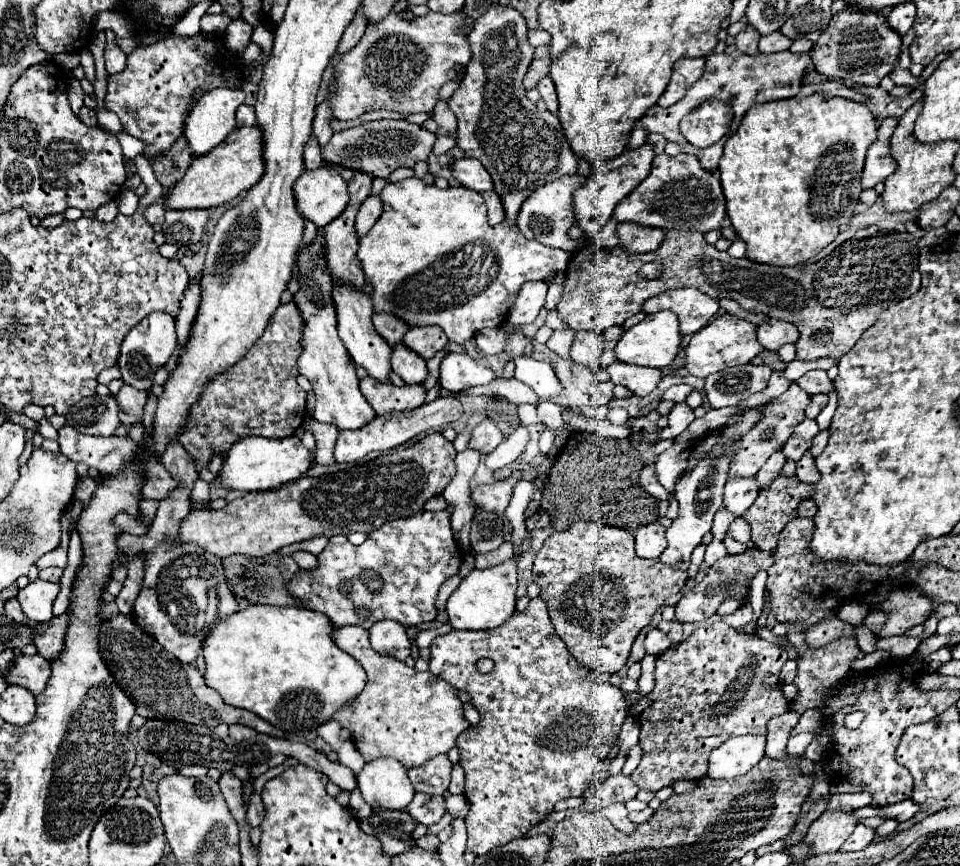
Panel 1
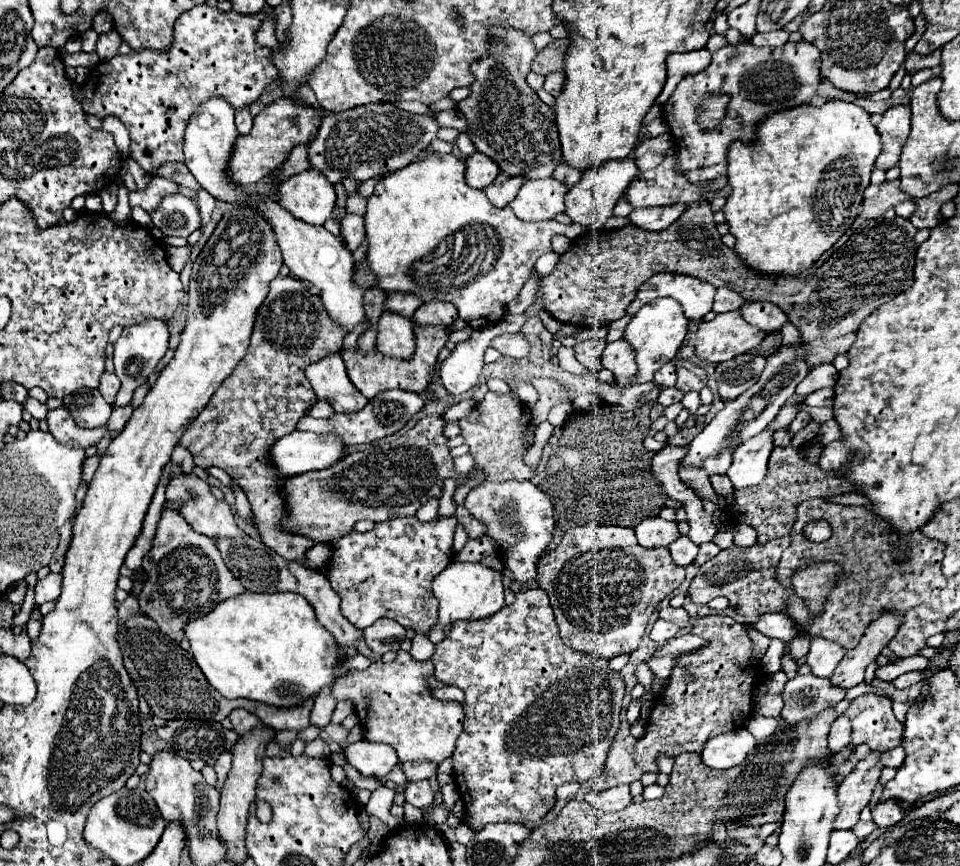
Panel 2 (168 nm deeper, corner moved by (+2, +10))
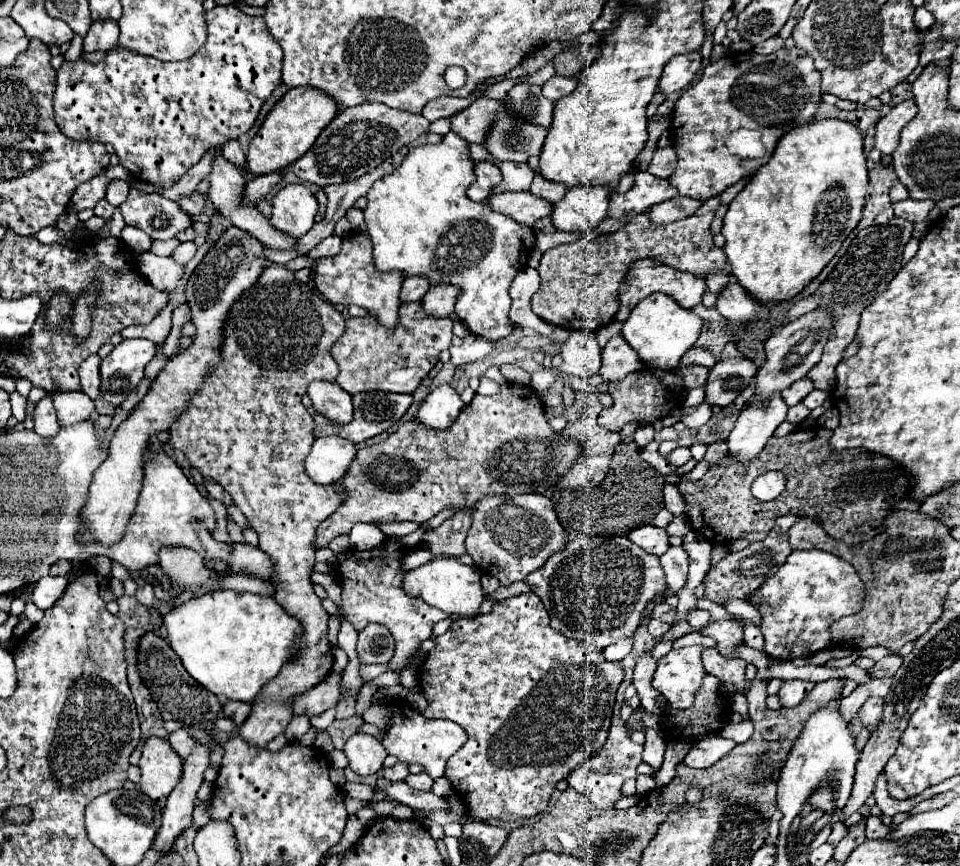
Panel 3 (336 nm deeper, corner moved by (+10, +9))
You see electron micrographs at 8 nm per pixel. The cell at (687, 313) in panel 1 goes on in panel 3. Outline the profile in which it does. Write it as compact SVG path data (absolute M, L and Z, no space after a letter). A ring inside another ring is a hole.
M636 260L630 266L624 282L620 284L620 290L618 290L620 310L616 312L614 320L616 322L626 322L626 318L632 312L632 308L640 300L644 300L646 296L650 296L654 292L664 292L664 294L672 296L682 308L694 308L694 306L698 306L702 302L702 296L706 292L706 282L700 276L694 276L694 274L688 274L688 272L678 272L678 270L672 270L670 266L664 266L664 264L656 264L654 266L654 262L650 262L650 260Z

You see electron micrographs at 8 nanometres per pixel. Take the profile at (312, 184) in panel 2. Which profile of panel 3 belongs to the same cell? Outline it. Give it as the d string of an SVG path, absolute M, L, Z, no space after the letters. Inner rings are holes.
M302 184L282 188L272 200L272 226L294 240L302 238L312 226L318 204L314 194Z

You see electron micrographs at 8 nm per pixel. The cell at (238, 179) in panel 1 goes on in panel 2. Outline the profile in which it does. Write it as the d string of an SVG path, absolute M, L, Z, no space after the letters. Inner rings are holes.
M278 99L264 107L256 117L254 117L254 127L248 135L238 135L236 143L232 147L226 175L234 185L250 185L266 175L270 175L274 169L278 169L290 155L294 145L308 143L310 135L316 135L318 123L322 121L320 113L306 107L300 101L292 99Z

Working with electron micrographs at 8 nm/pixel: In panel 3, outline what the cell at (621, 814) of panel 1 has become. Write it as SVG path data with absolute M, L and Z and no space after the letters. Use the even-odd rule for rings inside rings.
M586 764L574 768L566 782L584 794L596 808L612 808L622 798L620 788L624 778L620 774L602 774L588 768Z

